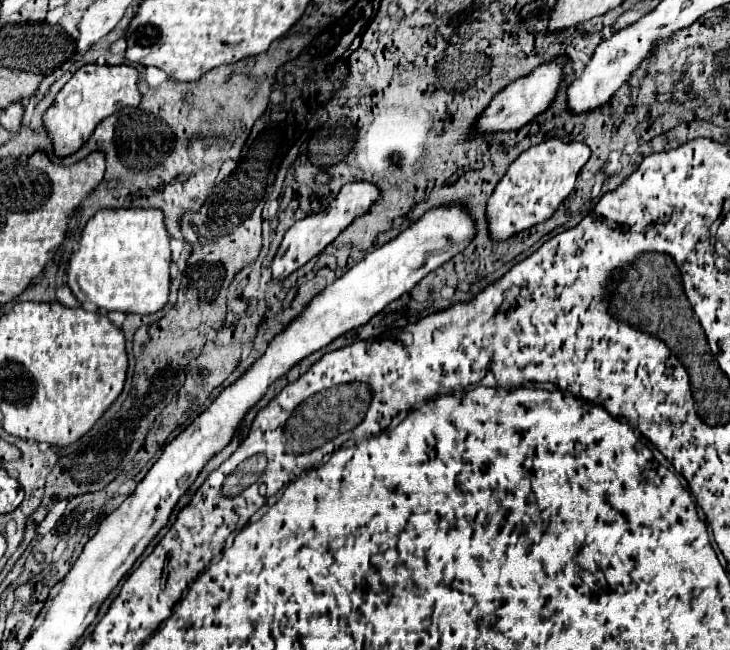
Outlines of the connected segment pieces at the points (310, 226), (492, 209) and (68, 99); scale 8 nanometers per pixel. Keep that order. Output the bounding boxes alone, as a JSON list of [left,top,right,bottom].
[[271,182,381,280],[487,138,591,242],[43,64,141,158]]

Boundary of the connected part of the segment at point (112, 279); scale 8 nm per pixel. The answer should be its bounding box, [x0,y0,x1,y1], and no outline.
[67,208,171,314]

